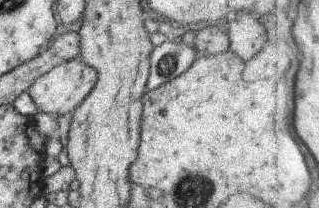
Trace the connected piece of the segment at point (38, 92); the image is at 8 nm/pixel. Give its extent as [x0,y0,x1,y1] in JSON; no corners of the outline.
[26,57,96,118]

